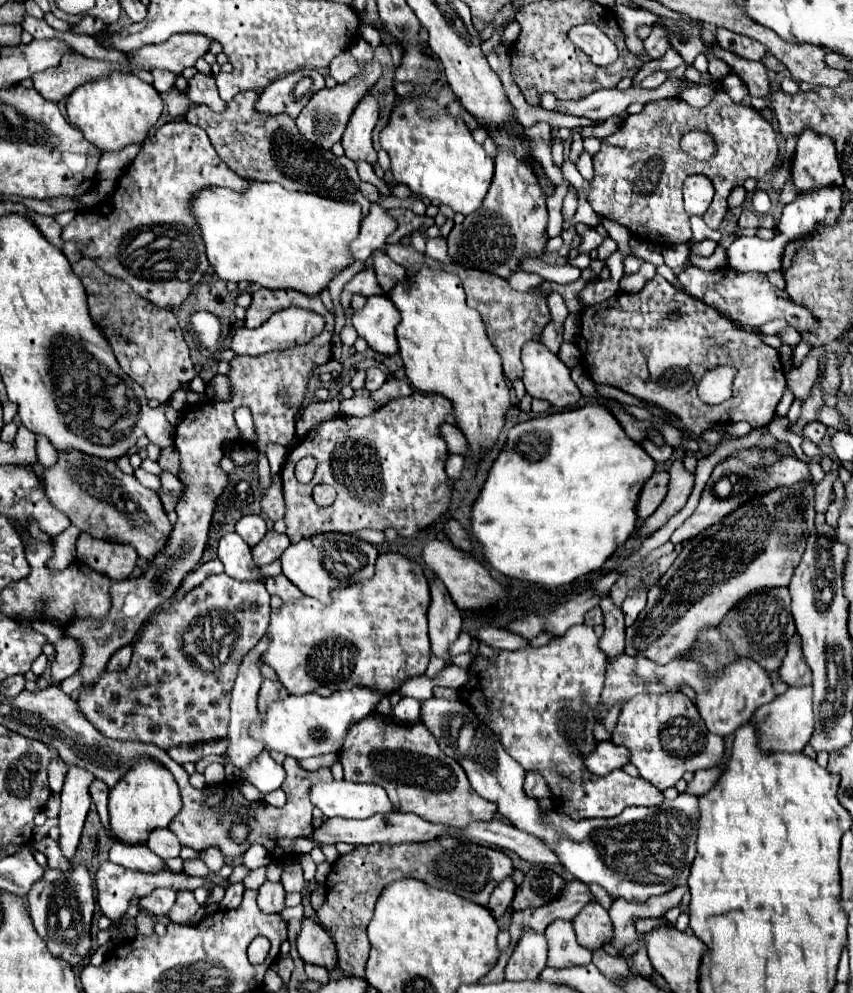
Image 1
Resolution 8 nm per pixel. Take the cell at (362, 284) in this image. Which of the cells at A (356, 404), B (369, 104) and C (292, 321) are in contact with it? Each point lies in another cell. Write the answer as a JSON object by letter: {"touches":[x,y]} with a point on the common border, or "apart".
{"A":"apart","B":"apart","C":"apart"}

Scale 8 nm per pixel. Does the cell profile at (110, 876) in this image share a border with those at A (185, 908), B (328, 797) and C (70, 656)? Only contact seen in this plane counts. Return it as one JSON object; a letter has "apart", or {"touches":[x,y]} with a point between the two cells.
{"A":{"touches":[185,889]},"B":"apart","C":"apart"}

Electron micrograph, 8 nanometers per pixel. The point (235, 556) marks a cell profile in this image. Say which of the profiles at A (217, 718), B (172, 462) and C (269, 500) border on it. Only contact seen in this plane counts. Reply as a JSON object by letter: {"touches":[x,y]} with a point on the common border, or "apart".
{"A":{"touches":[240,579]},"B":"apart","C":"apart"}

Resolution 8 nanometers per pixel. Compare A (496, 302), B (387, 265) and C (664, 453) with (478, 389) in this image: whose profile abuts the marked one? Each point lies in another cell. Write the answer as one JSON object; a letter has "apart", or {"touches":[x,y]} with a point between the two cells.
{"A":{"touches":[477,311]},"B":{"touches":[399,280]},"C":"apart"}

